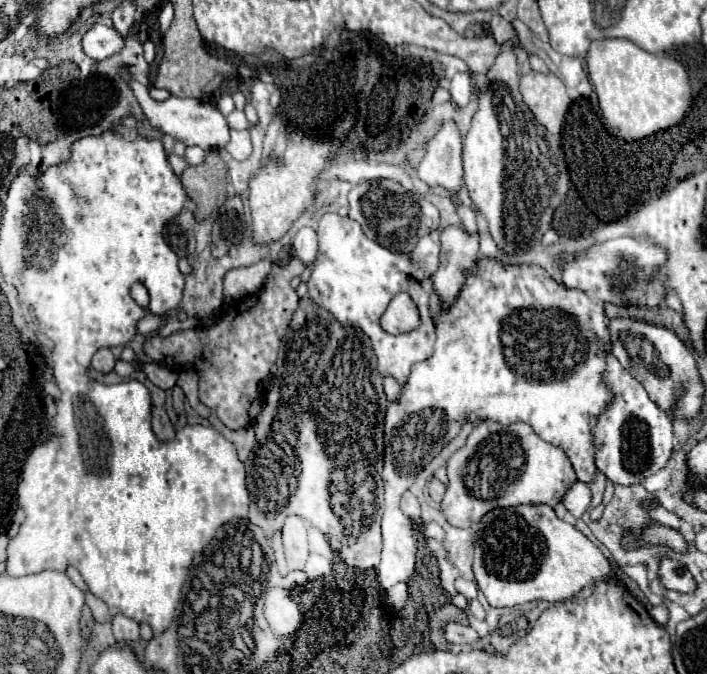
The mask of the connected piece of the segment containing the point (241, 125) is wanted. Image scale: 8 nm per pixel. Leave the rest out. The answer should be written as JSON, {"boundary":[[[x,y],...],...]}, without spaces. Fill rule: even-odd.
{"boundary":[[[230,113],[228,117],[226,117],[226,121],[228,121],[228,125],[232,127],[232,129],[248,129],[250,127],[250,121],[246,119],[246,115],[244,113]]]}

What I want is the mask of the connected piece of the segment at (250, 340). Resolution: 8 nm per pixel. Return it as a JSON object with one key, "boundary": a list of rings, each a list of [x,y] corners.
{"boundary":[[[292,255],[286,265],[272,263],[264,287],[256,295],[232,305],[216,325],[180,331],[170,337],[150,335],[144,343],[144,351],[168,367],[192,367],[194,363],[194,369],[200,373],[200,401],[214,409],[228,429],[236,431],[248,427],[262,405],[258,385],[276,363],[280,337],[286,333],[288,321],[298,305],[290,279],[300,269],[304,269],[304,263],[296,255]]]}

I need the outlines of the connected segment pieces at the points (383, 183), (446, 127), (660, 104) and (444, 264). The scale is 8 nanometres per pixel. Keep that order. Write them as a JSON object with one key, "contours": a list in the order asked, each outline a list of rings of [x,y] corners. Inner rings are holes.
{"contours":[[[[380,179],[380,181],[364,181],[356,185],[350,195],[350,213],[354,221],[360,223],[364,235],[378,245],[394,251],[394,253],[412,253],[416,249],[416,243],[420,237],[432,233],[438,229],[440,217],[438,209],[424,199],[422,195],[406,191],[400,183]]],[[[446,121],[428,143],[426,155],[418,165],[420,181],[446,187],[456,193],[462,185],[462,137],[456,121]]],[[[598,39],[588,49],[586,65],[598,95],[602,123],[618,139],[636,141],[666,130],[690,107],[688,73],[674,57],[648,53],[628,39]]],[[[448,225],[440,231],[440,265],[434,273],[434,289],[444,303],[452,303],[464,285],[466,271],[478,257],[480,235],[468,233],[462,225]]]]}

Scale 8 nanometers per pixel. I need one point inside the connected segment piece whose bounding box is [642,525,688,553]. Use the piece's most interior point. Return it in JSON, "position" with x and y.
{"position":[660,534]}

